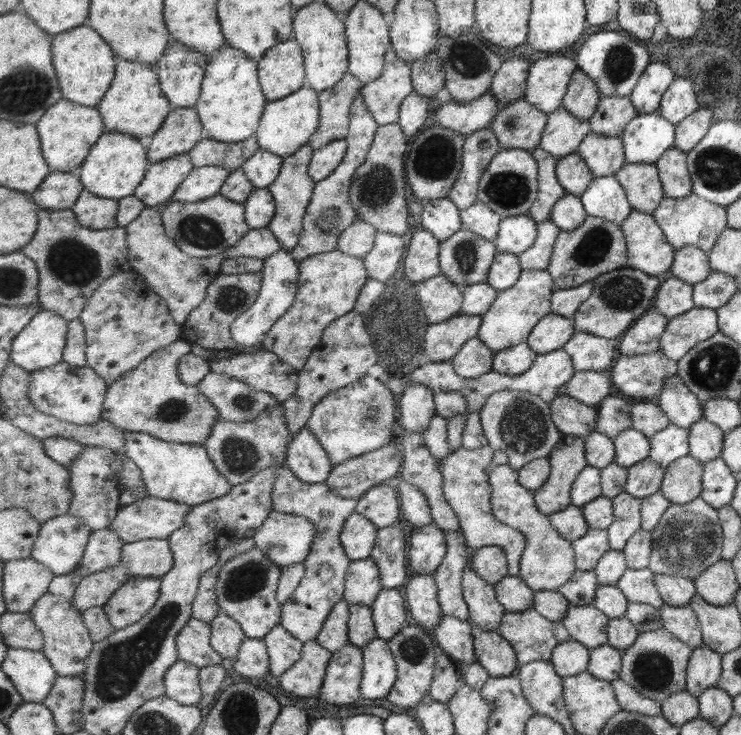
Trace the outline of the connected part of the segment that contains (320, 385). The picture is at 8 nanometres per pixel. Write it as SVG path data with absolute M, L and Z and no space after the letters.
M349 312L341 319L335 320L324 331L323 340L311 357L305 368L300 370L300 376L295 394L288 398L284 406L286 420L292 436L299 434L306 427L315 405L333 391L347 387L361 380L369 372L369 368L377 364L379 354L375 352L371 334L367 332L363 316L357 312Z

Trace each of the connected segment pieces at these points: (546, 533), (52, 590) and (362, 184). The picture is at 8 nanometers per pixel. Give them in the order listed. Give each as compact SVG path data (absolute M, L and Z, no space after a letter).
M509 463L497 465L490 472L493 487L493 514L511 528L520 530L527 537L527 546L520 560L520 577L537 594L542 591L559 591L577 572L576 550L572 541L567 540L552 525L549 515L540 511L536 505L535 490L529 490L520 483L518 471Z
M79 569L61 576L54 575L49 590L30 612L45 639L45 646L41 652L48 656L53 668L56 668L61 676L83 676L88 667L89 655L95 648L95 642L90 636L90 630L85 624L82 613L73 605L76 590L83 579L84 576Z
M399 123L380 126L368 159L357 169L350 190L350 200L359 219L372 224L378 232L403 236L409 230L407 180L403 160L407 154L407 138Z

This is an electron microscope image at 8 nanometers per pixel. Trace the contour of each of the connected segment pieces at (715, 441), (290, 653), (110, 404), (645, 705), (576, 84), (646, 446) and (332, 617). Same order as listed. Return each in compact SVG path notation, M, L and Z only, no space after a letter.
M702 418L688 428L688 456L704 464L719 457L723 433Z
M283 626L273 628L264 641L270 654L270 672L275 676L283 676L303 655L304 642Z
M181 339L153 353L108 388L103 418L125 431L145 432L165 442L204 446L222 416L197 385L181 381L179 361L190 353L192 345Z
M617 679L611 682L614 686L617 700L620 701L622 710L645 714L647 716L661 715L662 703L643 696L637 692L630 684L623 679Z
M578 68L565 95L563 106L577 118L591 120L597 107L600 106L601 97L596 80Z
M629 428L621 432L615 439L616 460L614 461L625 468L649 459L652 452L652 441L644 432L636 428Z
M345 599L337 603L325 621L320 635L316 638L318 643L332 653L350 644L348 627L350 615L350 604Z

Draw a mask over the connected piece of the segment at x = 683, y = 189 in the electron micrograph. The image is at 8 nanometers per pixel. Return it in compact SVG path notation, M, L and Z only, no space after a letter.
M670 148L656 162L667 197L683 198L691 194L691 178L688 176L687 154L679 148Z

